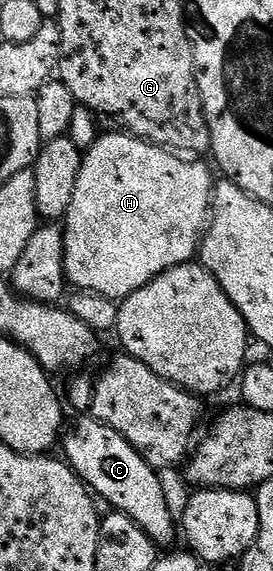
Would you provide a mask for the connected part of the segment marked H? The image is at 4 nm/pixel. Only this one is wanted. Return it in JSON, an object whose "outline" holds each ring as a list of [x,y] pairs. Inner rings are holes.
{"outline":[[[124,132],[102,133],[94,146],[84,151],[79,168],[79,180],[75,180],[75,196],[71,196],[71,208],[63,219],[66,279],[76,289],[95,292],[99,296],[120,300],[131,296],[131,292],[139,292],[139,288],[143,288],[163,272],[181,266],[184,262],[194,261],[198,257],[201,240],[211,218],[211,203],[215,189],[215,178],[209,175],[208,168],[201,162],[204,161],[190,160],[180,153],[165,149],[164,146],[152,146],[150,142],[144,142],[142,138],[134,138],[132,134]]]}

